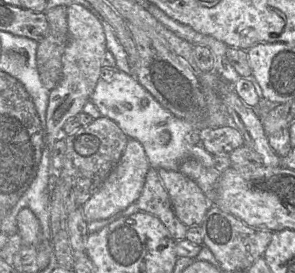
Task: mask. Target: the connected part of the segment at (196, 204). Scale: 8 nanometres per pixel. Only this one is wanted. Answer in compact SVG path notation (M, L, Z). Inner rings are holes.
M161 168L158 173L178 219L186 227L201 226L212 204L198 184L180 171Z

